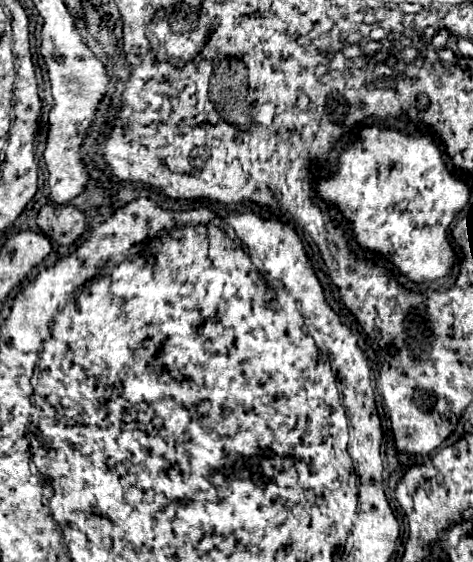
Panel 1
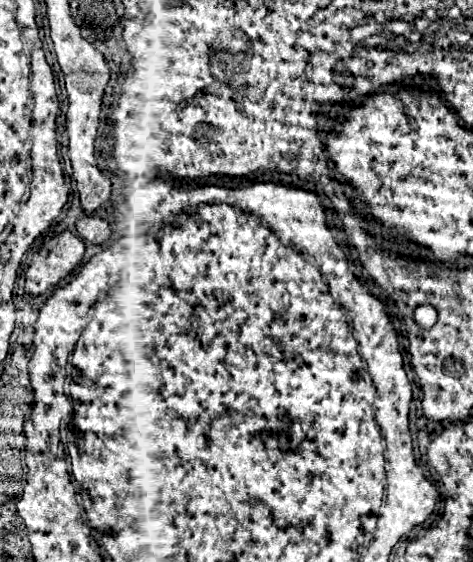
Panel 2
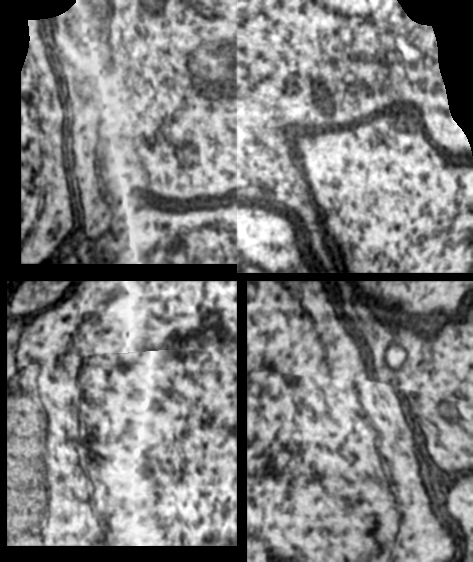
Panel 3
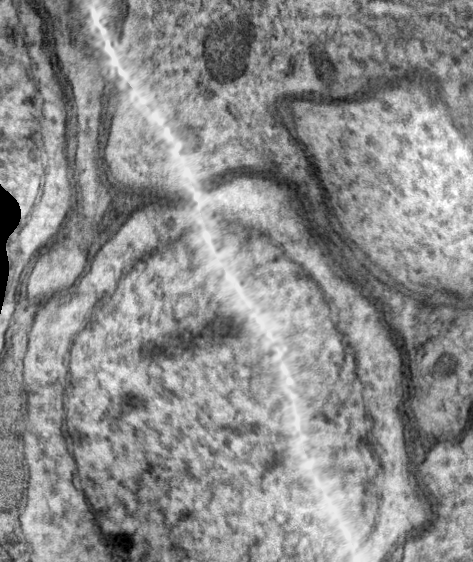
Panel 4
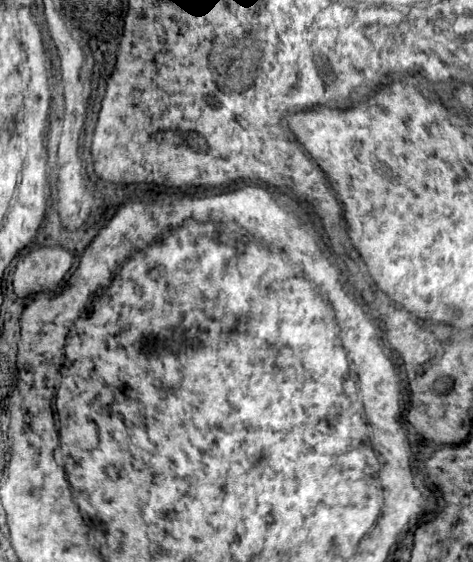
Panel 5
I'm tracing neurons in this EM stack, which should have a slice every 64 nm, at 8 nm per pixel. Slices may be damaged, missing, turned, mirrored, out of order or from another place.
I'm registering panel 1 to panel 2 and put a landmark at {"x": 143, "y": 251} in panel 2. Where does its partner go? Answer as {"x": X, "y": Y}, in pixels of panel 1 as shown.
{"x": 118, "y": 279}

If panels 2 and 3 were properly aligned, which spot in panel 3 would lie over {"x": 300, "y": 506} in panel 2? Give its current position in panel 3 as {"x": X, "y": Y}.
{"x": 294, "y": 537}

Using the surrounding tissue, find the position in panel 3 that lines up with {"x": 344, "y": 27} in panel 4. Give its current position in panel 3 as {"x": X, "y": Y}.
{"x": 338, "y": 52}

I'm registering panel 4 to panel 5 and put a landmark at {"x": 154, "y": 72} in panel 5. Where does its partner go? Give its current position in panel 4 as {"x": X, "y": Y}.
{"x": 152, "y": 70}

